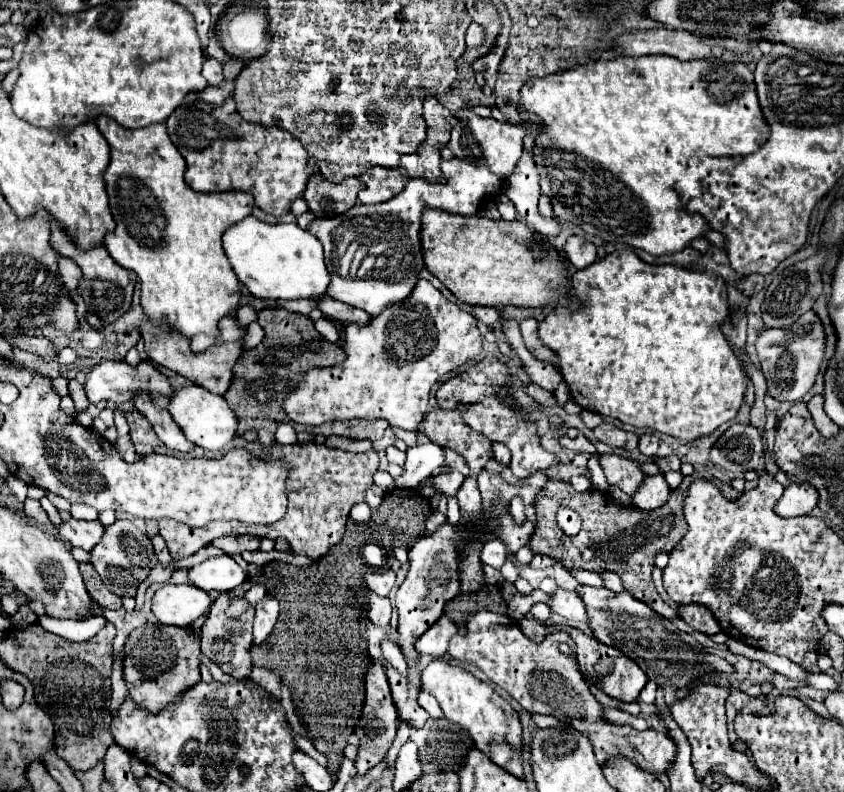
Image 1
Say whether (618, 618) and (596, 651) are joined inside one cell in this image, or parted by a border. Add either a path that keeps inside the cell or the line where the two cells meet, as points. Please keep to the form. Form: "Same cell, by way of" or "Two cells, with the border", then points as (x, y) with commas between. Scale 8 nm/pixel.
Two cells, with the border (594, 636), (596, 640), (603, 642), (606, 646), (617, 648), (628, 658), (634, 660), (644, 671), (644, 674), (648, 676), (649, 680)

